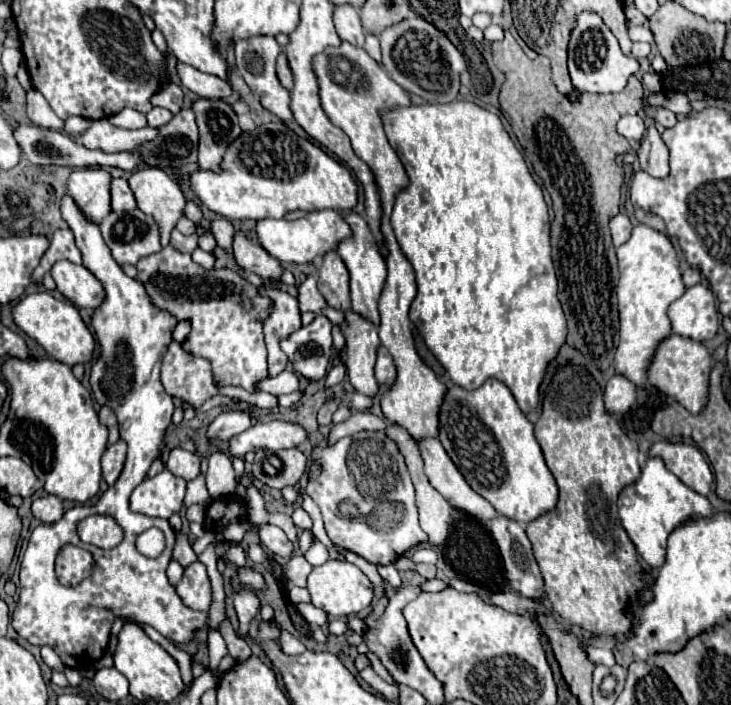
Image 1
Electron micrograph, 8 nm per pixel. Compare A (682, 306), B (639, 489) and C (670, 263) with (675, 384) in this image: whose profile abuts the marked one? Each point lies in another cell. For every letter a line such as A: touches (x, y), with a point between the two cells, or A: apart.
A: touches (688, 337)
B: apart
C: touches (652, 357)

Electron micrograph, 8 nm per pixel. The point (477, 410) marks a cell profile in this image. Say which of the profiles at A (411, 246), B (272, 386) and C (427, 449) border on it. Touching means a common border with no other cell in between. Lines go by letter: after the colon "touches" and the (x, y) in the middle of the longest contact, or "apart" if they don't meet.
A: touches (499, 381)
B: apart
C: touches (463, 476)

